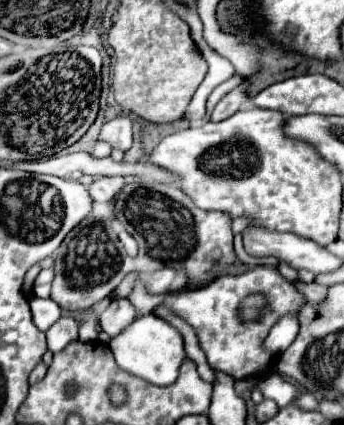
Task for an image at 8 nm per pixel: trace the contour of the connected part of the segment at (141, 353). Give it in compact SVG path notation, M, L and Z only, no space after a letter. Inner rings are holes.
M154 314L138 316L130 326L126 326L118 336L114 336L108 346L122 370L140 376L156 386L172 384L178 378L178 366L182 364L182 358L186 358L180 332L166 320L156 318Z

